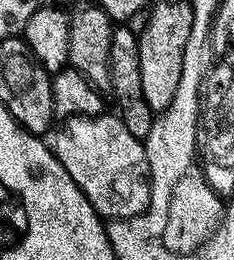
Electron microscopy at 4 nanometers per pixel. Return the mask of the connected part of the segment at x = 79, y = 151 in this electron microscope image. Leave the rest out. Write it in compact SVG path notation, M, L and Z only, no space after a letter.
M119 115L74 116L63 121L56 141L50 147L58 162L74 178L78 190L86 194L100 217L125 220L142 214L150 202L152 186L148 179L148 159L144 141L134 138Z

